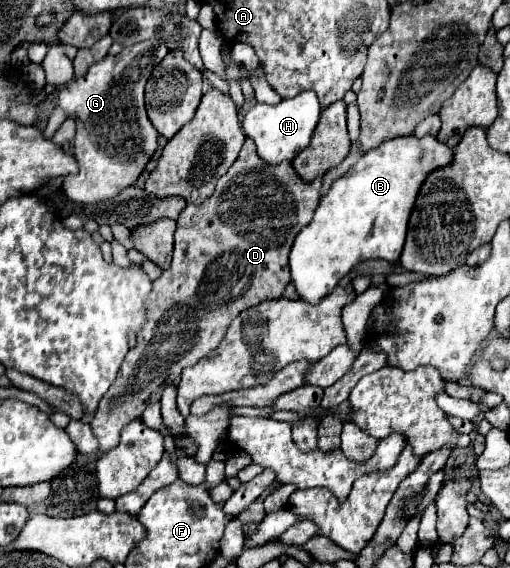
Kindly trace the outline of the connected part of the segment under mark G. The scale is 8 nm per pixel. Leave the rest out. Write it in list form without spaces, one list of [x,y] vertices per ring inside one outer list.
[[[154,36],[146,42],[122,48],[118,56],[106,56],[102,62],[90,66],[86,76],[72,80],[68,86],[60,90],[58,108],[62,108],[68,118],[76,120],[76,138],[72,146],[74,146],[74,158],[78,162],[78,172],[68,174],[62,184],[62,192],[72,202],[96,204],[100,200],[114,198],[124,188],[132,186],[136,178],[142,174],[146,162],[150,160],[150,156],[158,146],[158,132],[148,120],[144,108],[144,86],[154,66],[160,64],[166,54],[168,54],[166,40],[162,36]]]

